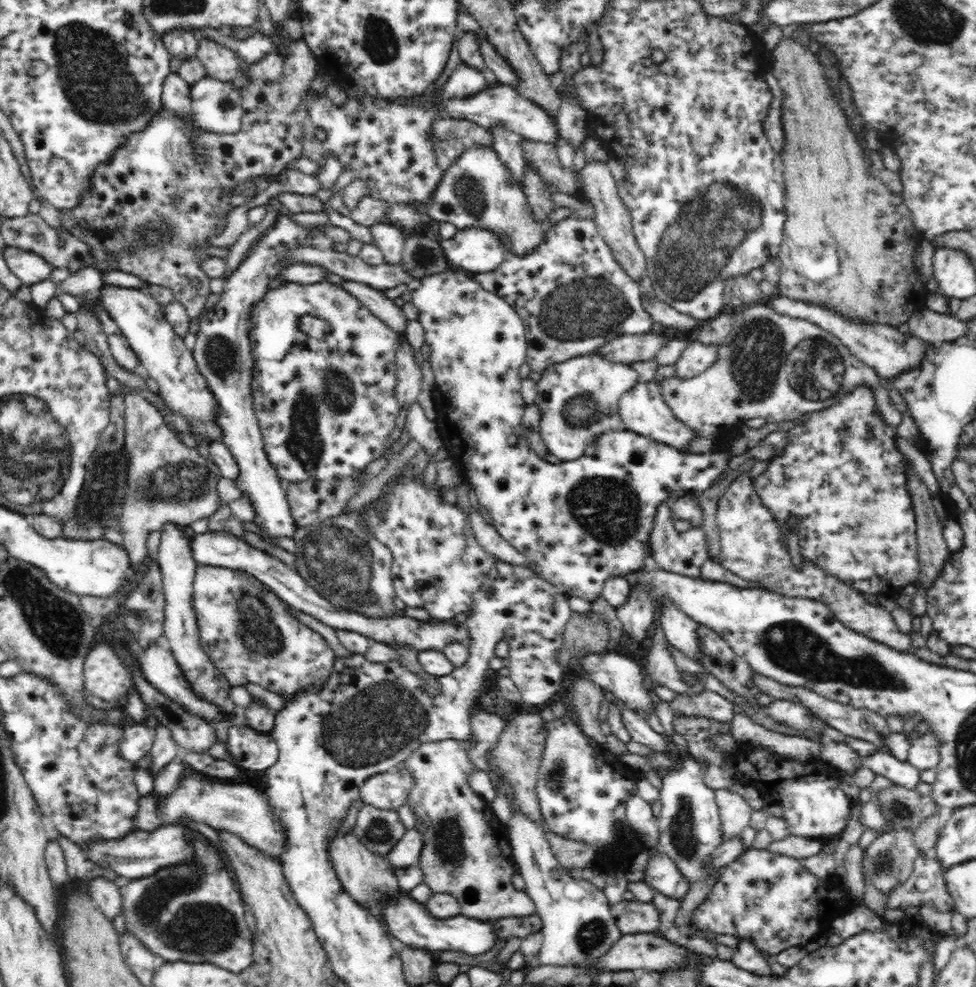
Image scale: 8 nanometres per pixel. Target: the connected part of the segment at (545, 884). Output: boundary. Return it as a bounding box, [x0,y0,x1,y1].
[505,812,622,968]

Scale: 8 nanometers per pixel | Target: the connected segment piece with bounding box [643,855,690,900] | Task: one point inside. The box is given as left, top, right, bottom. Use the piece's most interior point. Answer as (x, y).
(666, 879)

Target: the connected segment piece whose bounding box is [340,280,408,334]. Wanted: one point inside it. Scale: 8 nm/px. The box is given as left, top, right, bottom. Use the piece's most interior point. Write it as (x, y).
(384, 308)

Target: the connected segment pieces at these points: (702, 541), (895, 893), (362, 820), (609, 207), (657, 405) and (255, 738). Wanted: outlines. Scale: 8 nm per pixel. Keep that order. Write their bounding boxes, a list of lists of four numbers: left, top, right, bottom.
[[649,501,710,579],[886,852,956,913],[353,804,407,855],[580,161,647,282],[618,382,694,452],[225,724,279,770]]

